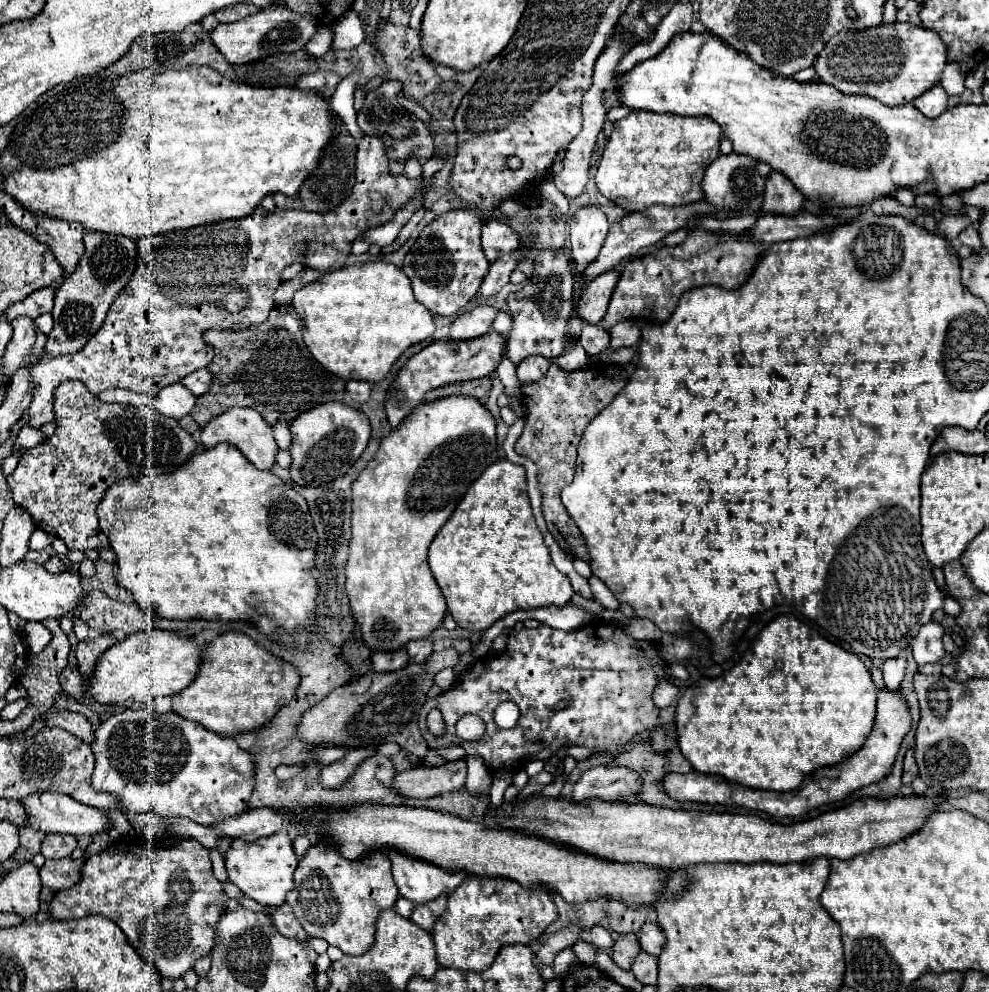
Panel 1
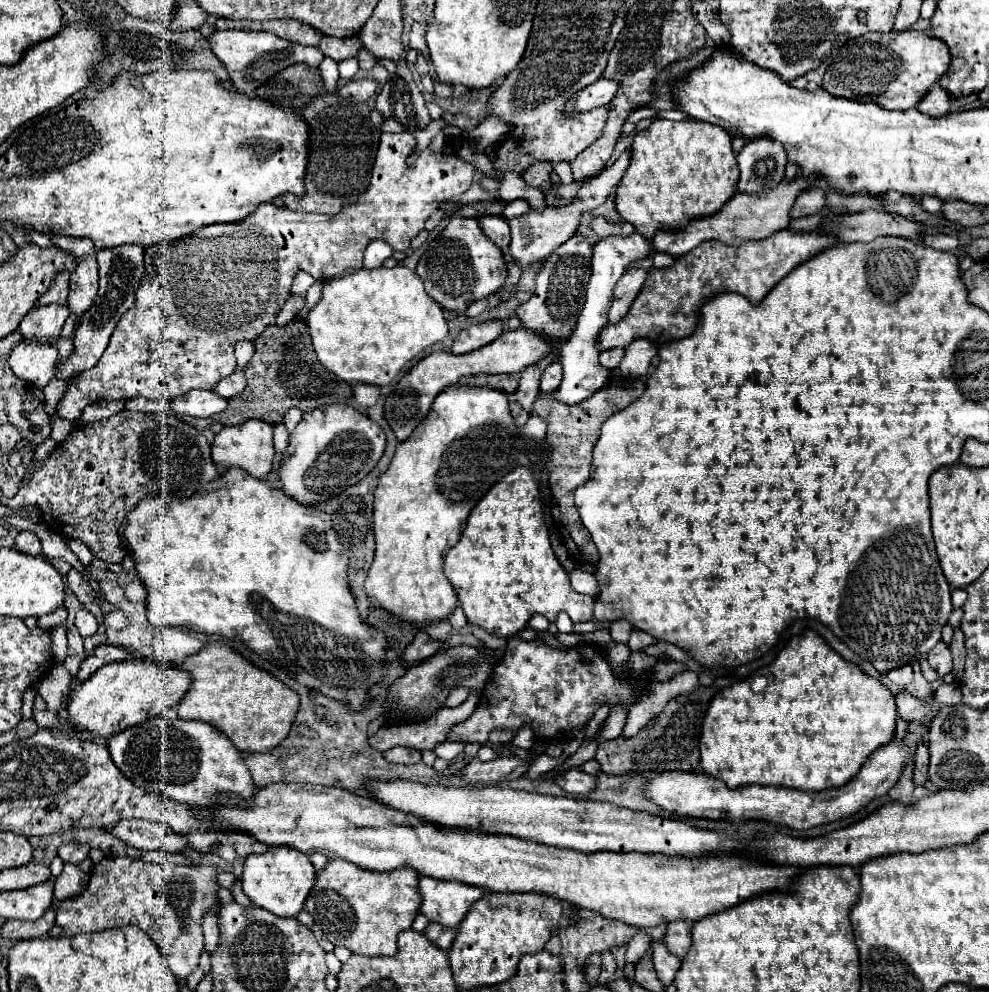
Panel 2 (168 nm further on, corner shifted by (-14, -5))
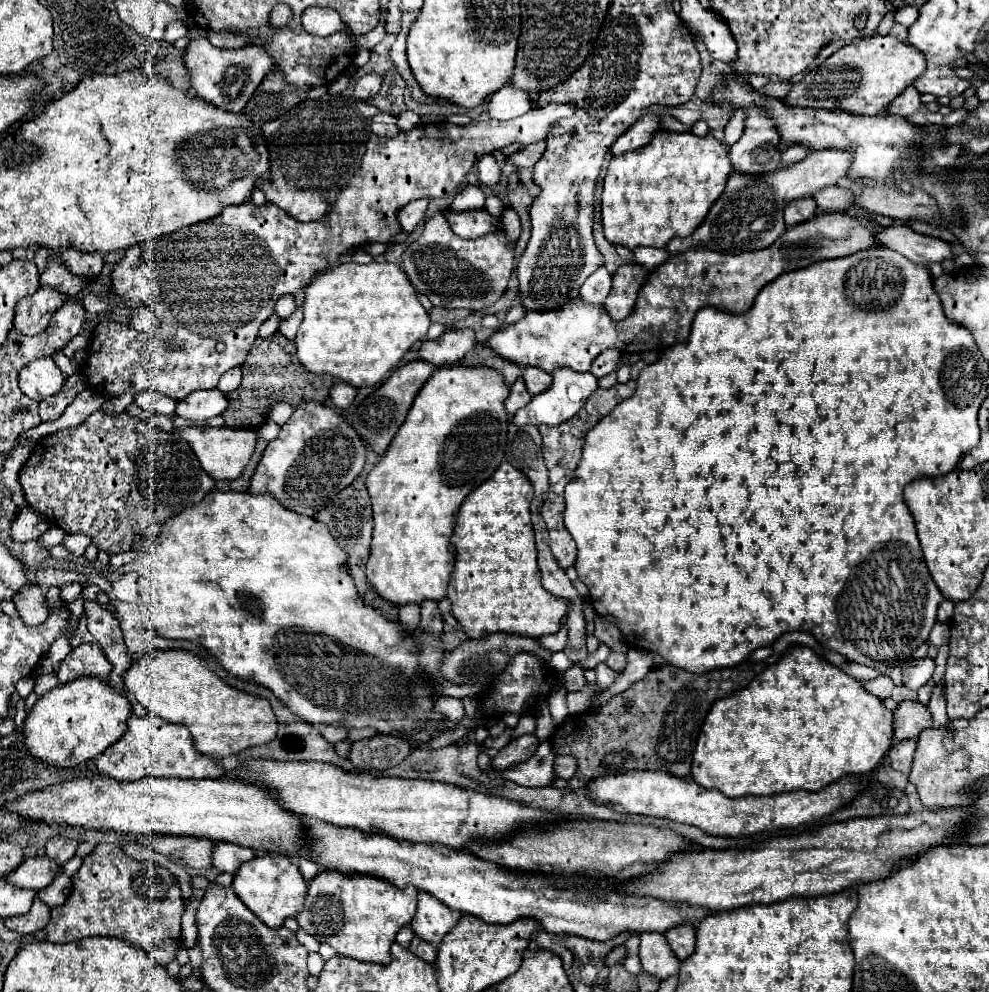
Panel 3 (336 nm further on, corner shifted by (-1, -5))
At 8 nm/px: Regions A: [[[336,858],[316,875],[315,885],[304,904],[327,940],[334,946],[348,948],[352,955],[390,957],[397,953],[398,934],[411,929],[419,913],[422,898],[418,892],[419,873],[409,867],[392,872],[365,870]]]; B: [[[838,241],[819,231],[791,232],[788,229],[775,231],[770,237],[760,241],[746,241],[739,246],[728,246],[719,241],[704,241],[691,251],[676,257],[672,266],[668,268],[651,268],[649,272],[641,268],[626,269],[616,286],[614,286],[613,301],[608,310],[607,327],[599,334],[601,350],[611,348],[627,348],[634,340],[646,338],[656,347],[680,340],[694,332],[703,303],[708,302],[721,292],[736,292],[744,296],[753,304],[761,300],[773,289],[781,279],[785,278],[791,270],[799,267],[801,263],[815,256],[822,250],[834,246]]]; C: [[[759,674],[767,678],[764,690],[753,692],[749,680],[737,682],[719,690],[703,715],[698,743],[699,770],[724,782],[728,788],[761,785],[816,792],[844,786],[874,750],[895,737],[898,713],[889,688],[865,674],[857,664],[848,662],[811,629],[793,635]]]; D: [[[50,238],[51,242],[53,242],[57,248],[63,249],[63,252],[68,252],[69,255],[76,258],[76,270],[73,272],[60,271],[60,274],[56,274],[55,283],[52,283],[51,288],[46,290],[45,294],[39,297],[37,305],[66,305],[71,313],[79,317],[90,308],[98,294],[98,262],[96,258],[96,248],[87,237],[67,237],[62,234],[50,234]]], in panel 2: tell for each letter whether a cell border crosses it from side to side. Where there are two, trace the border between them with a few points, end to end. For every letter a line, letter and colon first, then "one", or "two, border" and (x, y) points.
A: one
B: two, border (648, 272), (642, 288), (634, 297), (624, 316), (616, 323), (610, 324)
C: one
D: two, border (70, 272), (69, 288), (66, 304)

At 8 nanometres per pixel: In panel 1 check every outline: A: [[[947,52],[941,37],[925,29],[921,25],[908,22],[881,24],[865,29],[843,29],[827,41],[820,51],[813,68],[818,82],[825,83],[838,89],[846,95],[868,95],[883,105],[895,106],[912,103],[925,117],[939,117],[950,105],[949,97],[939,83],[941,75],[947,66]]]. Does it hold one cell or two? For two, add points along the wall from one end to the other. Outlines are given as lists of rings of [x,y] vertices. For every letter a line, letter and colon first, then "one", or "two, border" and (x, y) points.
A: two, border (938, 83), (927, 88), (911, 102)

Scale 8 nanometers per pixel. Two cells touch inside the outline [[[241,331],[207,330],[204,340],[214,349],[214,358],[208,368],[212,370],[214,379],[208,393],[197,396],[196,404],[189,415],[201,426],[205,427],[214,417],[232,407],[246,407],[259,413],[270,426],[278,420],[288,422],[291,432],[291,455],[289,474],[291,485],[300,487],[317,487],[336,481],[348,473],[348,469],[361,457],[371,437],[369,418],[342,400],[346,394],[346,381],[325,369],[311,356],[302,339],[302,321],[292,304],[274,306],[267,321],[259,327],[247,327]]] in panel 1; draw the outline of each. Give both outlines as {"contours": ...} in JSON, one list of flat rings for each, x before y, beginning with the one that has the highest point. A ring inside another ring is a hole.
{"contours":[[[292,304,274,306,267,321,259,327,247,327,241,331,207,330,204,340,214,349,214,358,208,368,212,370,214,379,208,393,197,396,196,404,189,415,201,426,205,427,214,417,232,407,246,407,259,413,270,426,278,420,290,423,301,413,324,403,342,402,346,394,346,381,325,369,311,356,302,339,302,321]],[[330,402,317,405,301,413,288,424,291,432,291,455,289,474,291,485,317,487,336,481,348,473,348,469,361,457,371,437,369,418,360,411,343,402]]]}

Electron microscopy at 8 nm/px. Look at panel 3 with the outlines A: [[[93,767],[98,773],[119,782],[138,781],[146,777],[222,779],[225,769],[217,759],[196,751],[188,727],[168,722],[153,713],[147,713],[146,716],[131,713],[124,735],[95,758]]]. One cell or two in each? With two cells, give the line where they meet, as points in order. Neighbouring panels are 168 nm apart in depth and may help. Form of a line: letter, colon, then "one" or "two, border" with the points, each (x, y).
A: one

